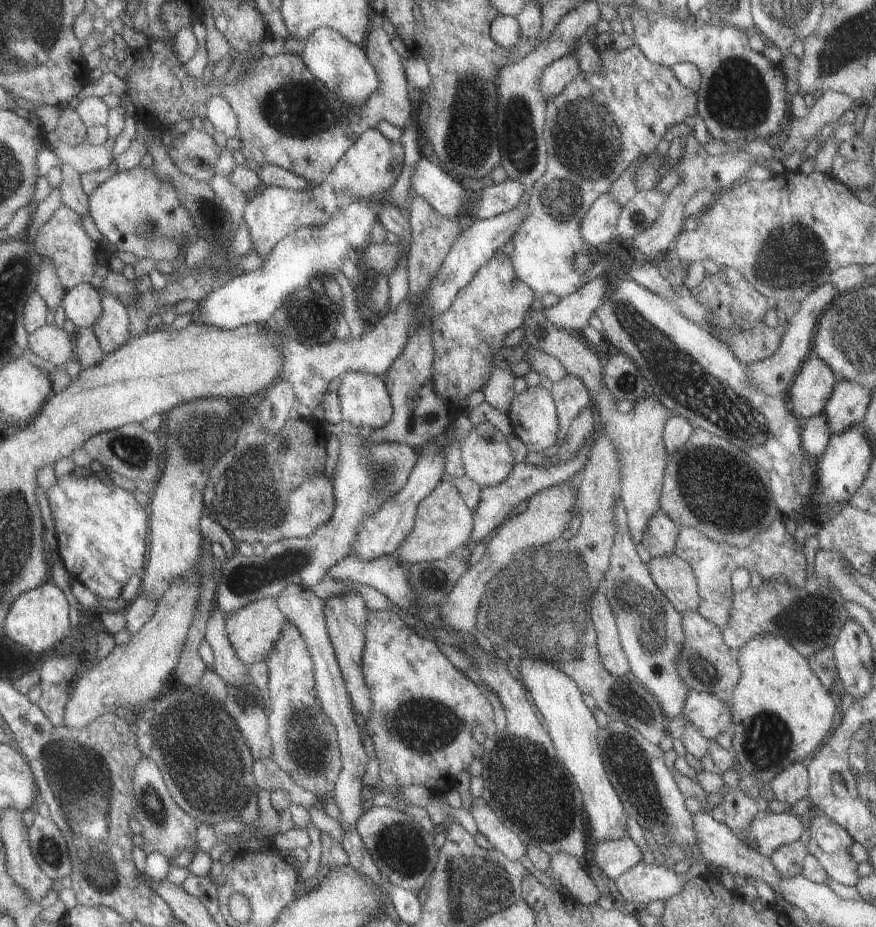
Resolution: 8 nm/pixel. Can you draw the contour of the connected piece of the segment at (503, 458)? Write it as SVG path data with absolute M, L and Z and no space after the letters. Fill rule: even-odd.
M481 422L461 442L465 469L468 476L474 479L482 488L500 484L512 472L514 454L506 444L506 436L490 422Z

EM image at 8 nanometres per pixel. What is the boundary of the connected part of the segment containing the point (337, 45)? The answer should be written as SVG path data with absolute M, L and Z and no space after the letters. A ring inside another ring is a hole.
M334 27L318 29L316 33L309 36L306 43L302 56L308 68L316 78L325 82L328 89L340 94L352 106L357 107L365 104L381 88L381 76L371 61L368 50L346 38L346 35L343 35L339 30Z

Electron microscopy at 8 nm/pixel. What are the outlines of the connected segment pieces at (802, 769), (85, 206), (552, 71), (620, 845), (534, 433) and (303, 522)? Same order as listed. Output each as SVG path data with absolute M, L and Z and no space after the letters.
M794 761L788 768L781 770L768 783L767 793L776 800L796 804L801 798L806 798L809 787L809 776L806 762Z
M65 164L61 167L63 173L63 181L61 182L63 203L82 216L90 216L91 196L83 187L83 173L74 165Z
M577 50L551 62L540 75L539 83L545 98L555 96L582 72Z
M625 837L600 841L594 846L589 859L611 880L616 880L624 871L642 860L644 850L630 838Z
M539 385L515 395L508 412L513 436L522 440L528 452L542 452L558 440L559 422L552 393Z
M325 474L310 477L304 485L299 486L290 495L290 508L283 521L271 529L255 529L250 527L238 527L238 530L232 532L231 536L236 543L250 542L256 544L261 542L265 546L273 542L282 540L283 538L293 539L296 537L309 537L322 525L333 520L337 509L337 491L335 490L335 478L327 478Z

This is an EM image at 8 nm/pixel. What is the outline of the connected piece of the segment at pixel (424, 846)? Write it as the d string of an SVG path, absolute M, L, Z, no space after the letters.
M374 806L360 817L356 827L386 879L416 894L428 884L437 869L441 851L436 847L434 834L422 828L413 816L392 806Z

